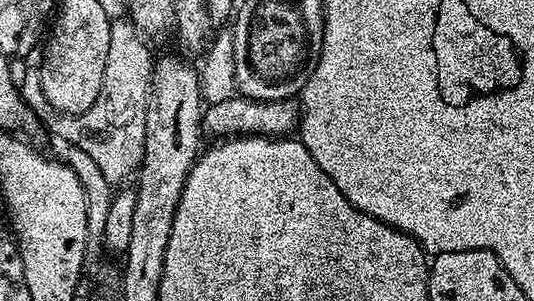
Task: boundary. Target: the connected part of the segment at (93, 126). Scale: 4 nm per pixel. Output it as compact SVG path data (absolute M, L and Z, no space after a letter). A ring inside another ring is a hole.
M131 17L113 19L102 90L87 112L67 119L68 141L90 154L112 186L124 181L131 173L133 175L144 157L148 91L151 88L154 63L154 55L147 42Z

